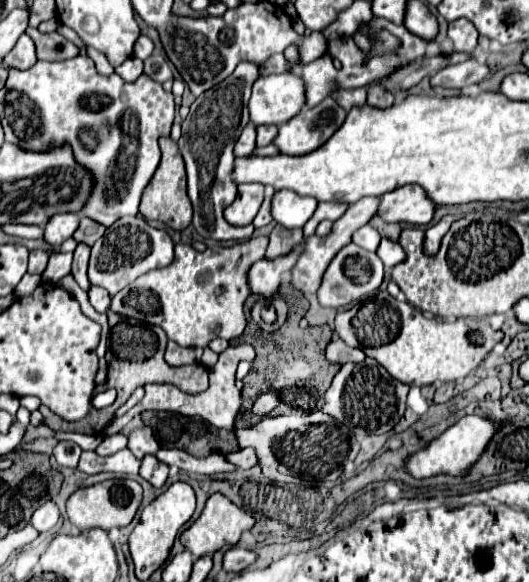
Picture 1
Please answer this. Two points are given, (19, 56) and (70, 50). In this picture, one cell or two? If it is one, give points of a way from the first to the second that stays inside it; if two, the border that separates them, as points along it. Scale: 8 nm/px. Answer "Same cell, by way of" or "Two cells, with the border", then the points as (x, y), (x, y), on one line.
Two cells, with the border (26, 32), (34, 42), (37, 61)

